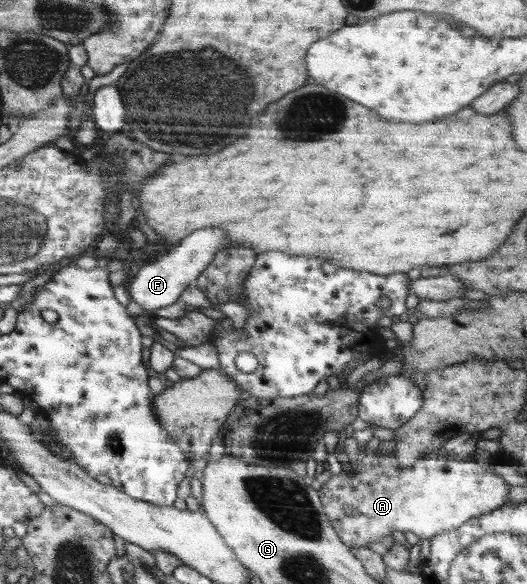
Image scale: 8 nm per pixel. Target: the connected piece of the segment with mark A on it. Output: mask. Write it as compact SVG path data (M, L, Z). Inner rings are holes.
M348 437L344 450L350 458L353 471L343 471L338 475L332 475L327 482L322 483L318 494L324 504L325 516L329 519L333 530L340 536L342 543L349 548L366 548L386 536L391 536L395 531L414 533L420 539L432 539L442 532L458 529L475 517L482 514L494 513L504 507L510 492L510 484L496 472L486 470L482 465L478 466L474 459L456 460L456 456L438 456L428 454L424 458L418 458L410 468L398 468L396 456L393 453L379 455L374 444L363 446L354 437Z

